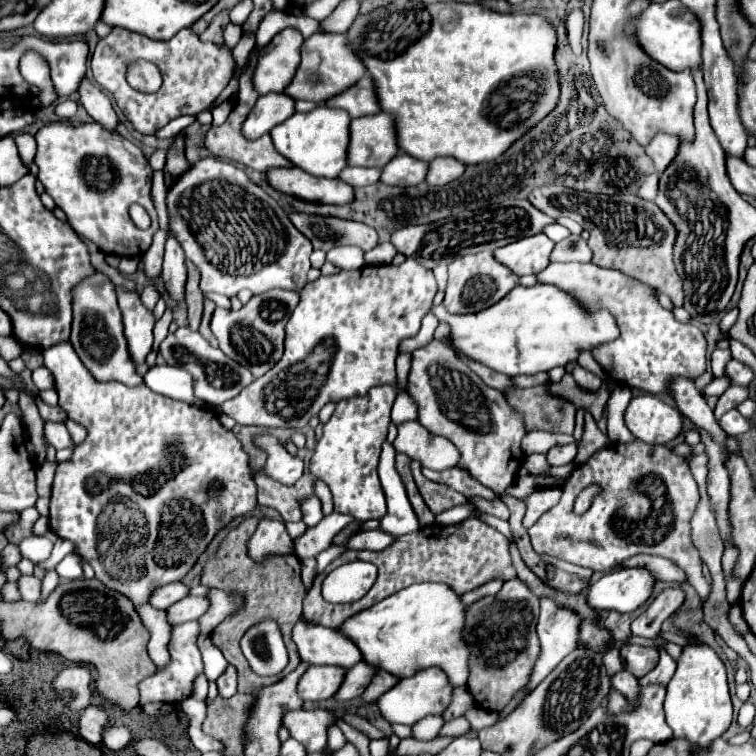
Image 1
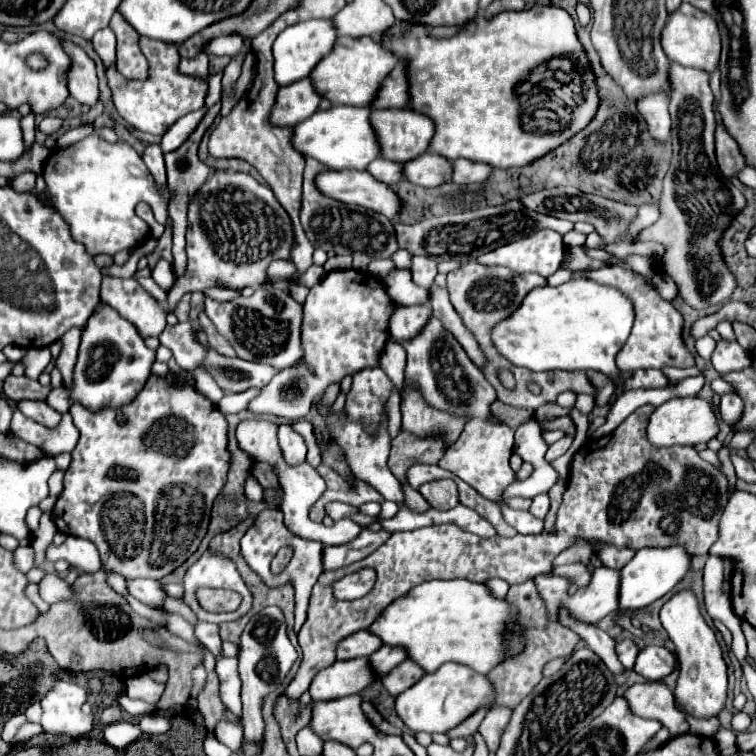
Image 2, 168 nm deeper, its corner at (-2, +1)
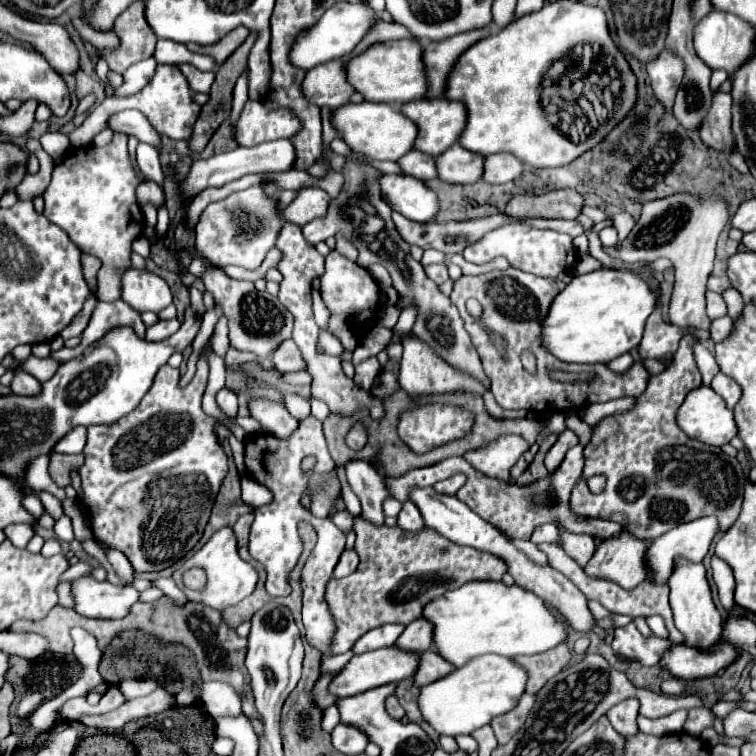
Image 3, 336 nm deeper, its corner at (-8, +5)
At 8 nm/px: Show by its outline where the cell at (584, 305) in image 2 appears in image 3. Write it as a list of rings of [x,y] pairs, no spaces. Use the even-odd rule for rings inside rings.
[[[595,270],[583,276],[573,276],[573,280],[553,298],[553,306],[549,306],[547,318],[543,318],[541,324],[541,346],[555,354],[561,362],[577,362],[577,364],[609,364],[613,358],[637,348],[643,336],[645,320],[653,312],[655,306],[655,296],[649,290],[649,286],[639,280],[633,272],[629,270]]]

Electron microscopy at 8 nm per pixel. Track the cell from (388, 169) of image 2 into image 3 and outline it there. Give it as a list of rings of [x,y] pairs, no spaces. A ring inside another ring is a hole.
[[[411,150],[409,154],[405,154],[405,158],[399,158],[397,164],[401,166],[405,176],[413,176],[413,178],[423,180],[423,182],[437,178],[435,158],[429,154],[423,154],[419,150]]]

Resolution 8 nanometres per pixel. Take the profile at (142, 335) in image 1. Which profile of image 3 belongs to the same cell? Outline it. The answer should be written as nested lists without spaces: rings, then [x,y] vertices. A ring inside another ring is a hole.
[[[127,270],[121,278],[121,300],[133,306],[137,312],[155,312],[171,304],[171,290],[167,282],[149,270]]]

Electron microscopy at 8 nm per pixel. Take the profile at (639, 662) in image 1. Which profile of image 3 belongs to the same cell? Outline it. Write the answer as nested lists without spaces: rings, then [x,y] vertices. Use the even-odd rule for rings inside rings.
[[[673,644],[661,656],[659,666],[667,670],[671,676],[681,680],[715,676],[719,670],[727,668],[737,658],[737,652],[727,644],[717,644],[711,652],[691,648],[687,644]]]

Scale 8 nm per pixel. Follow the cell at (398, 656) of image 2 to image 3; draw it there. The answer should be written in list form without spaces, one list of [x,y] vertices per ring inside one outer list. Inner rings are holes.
[[[425,618],[413,620],[409,626],[405,626],[405,630],[397,638],[395,646],[399,650],[409,650],[409,652],[429,650],[433,646],[433,626]]]

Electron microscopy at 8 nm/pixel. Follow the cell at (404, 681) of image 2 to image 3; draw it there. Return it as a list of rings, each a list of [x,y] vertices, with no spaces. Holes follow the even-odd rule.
[[[425,650],[419,658],[419,668],[413,674],[413,684],[415,686],[425,686],[431,684],[437,678],[443,678],[445,674],[449,674],[453,670],[453,666],[449,662],[445,662],[437,652],[433,650]]]

